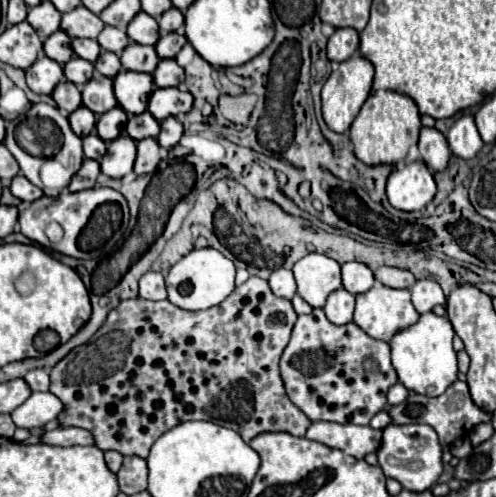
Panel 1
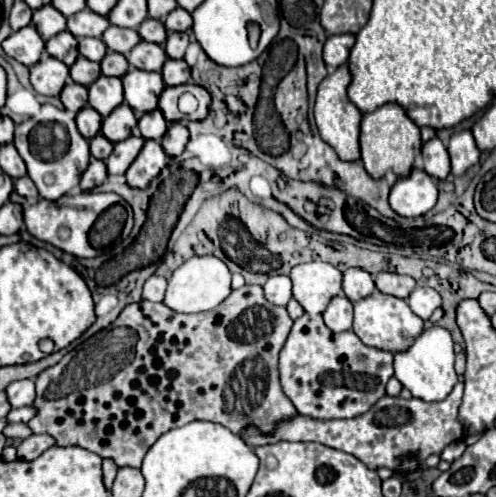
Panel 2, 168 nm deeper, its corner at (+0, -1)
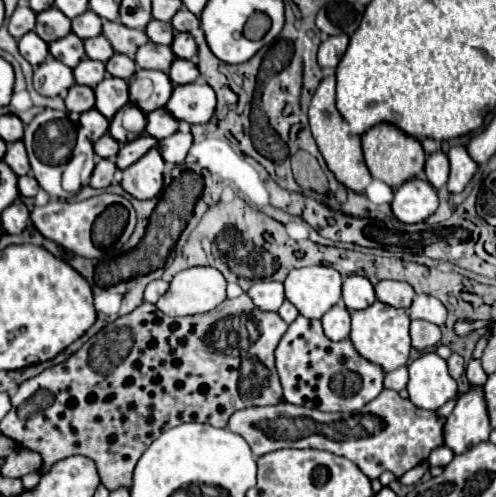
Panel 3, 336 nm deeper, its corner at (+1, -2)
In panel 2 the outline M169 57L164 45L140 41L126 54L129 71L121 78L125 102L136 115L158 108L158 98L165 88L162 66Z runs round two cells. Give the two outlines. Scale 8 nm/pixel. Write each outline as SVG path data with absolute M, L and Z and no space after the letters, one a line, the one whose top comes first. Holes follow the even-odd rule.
M140 41L125 56L129 68L149 72L161 72L168 58L163 44L158 45L149 41Z
M129 68L121 78L125 102L136 115L158 108L158 98L165 88L161 72Z

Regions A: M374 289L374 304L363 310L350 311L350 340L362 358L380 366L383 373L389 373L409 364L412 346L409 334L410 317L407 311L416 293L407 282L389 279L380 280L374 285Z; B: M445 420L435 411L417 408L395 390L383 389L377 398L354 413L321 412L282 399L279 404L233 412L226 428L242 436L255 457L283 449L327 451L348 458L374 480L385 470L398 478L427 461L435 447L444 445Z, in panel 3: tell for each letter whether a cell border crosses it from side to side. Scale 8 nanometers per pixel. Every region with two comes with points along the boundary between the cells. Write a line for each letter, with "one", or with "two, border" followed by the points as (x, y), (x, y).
A: two, border (376, 301), (378, 300), (386, 305), (406, 311)
B: one

